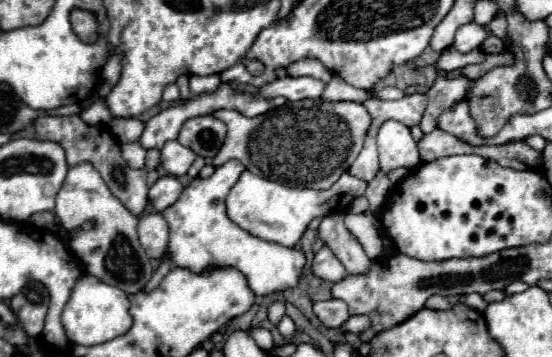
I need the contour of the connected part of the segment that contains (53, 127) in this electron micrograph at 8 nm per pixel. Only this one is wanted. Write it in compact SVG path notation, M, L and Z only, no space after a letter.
M40 116L34 122L34 130L38 134L40 140L50 140L50 142L58 142L64 152L66 152L66 160L68 166L76 166L80 162L90 162L94 164L94 168L100 172L100 176L104 178L104 182L108 184L110 192L134 214L134 216L142 216L146 204L148 204L148 186L146 186L146 170L134 170L130 168L122 154L120 154L120 146L116 142L116 138L102 128L90 128L86 132L86 124L80 120L80 116Z

